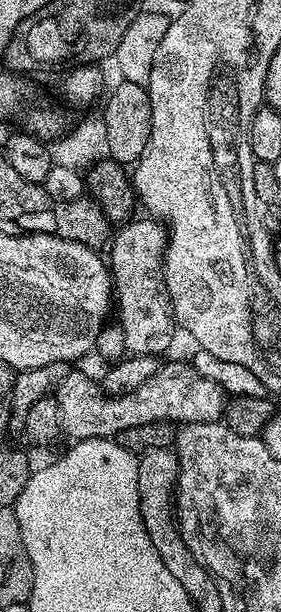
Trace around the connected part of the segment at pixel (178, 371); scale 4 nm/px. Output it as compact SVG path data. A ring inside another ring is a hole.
M171 361L168 365L160 364L156 373L141 387L137 387L132 394L113 398L107 396L101 390L100 384L91 379L85 372L71 369L63 379L61 385L55 390L57 407L60 408L60 420L62 436L71 437L72 442L85 439L97 439L98 437L114 438L118 433L130 427L138 427L141 424L153 424L155 422L166 423L205 423L206 421L219 421L224 416L225 394L223 386L214 377L206 372L198 373L191 365L183 361Z

